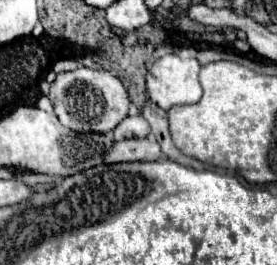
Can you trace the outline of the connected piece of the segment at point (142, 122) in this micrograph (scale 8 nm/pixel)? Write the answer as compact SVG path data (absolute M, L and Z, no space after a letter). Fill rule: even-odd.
M142 115L136 117L126 117L116 129L114 129L114 139L132 139L132 137L148 137L150 135L150 125Z

